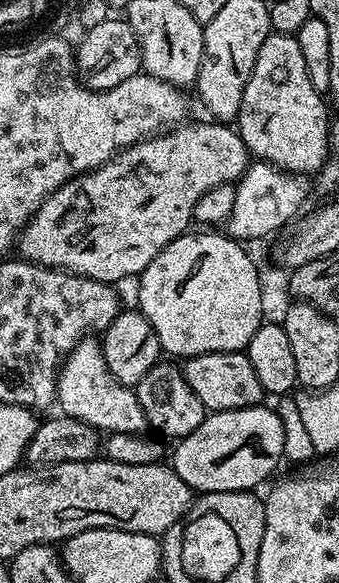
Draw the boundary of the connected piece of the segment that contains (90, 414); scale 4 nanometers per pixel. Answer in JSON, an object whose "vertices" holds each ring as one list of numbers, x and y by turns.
{"vertices":[[97,339,81,341,62,361,61,371,57,374,56,404,61,405,60,412,64,416,79,419,106,434,145,433,147,429,136,392,130,386,117,381,115,375,111,375,101,350,101,342]]}

